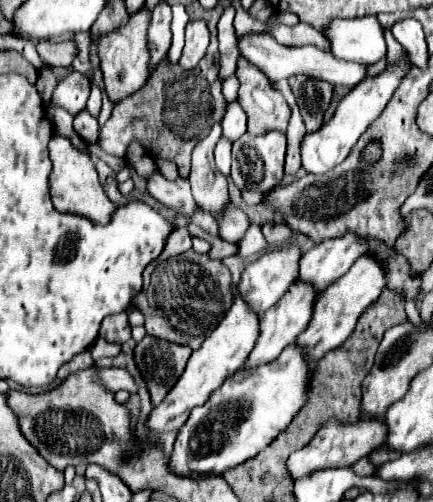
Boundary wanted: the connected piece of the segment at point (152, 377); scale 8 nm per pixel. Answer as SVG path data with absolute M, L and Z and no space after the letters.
M145 336L137 344L135 362L147 382L151 402L155 406L161 404L173 384L181 378L191 352L193 350L189 346L169 344L153 336Z

